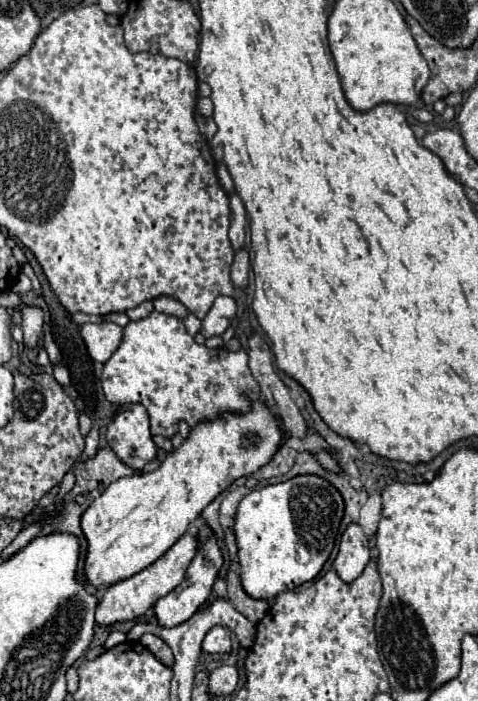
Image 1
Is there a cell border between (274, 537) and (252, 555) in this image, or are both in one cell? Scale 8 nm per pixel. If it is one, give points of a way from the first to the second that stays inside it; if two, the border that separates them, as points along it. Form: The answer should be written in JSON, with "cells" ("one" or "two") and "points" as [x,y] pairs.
{"cells":"one","points":[[266,543]]}

